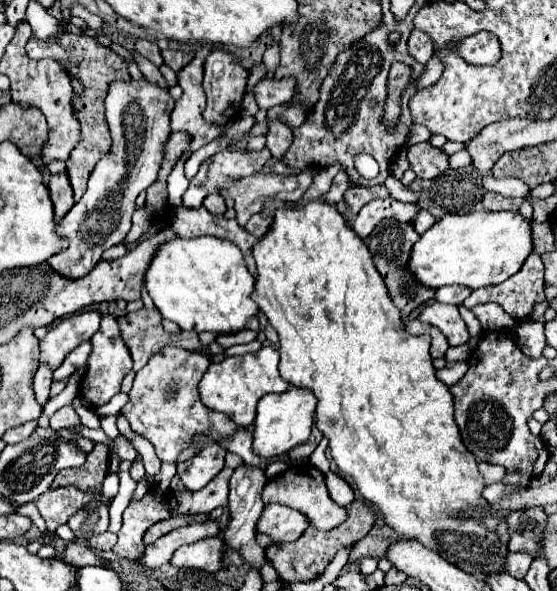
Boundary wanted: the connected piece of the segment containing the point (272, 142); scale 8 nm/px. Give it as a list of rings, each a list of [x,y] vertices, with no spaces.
[[[285,106],[281,108],[271,108],[269,110],[269,134],[267,134],[267,148],[271,152],[271,156],[275,160],[283,160],[287,148],[291,146],[291,140],[293,140],[293,132],[277,120],[277,116],[285,110]]]

